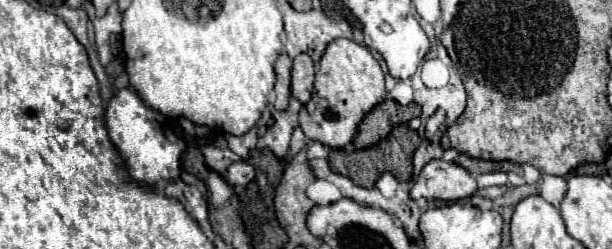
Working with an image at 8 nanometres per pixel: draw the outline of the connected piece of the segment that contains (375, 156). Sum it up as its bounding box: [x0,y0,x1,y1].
[329,126,421,188]

